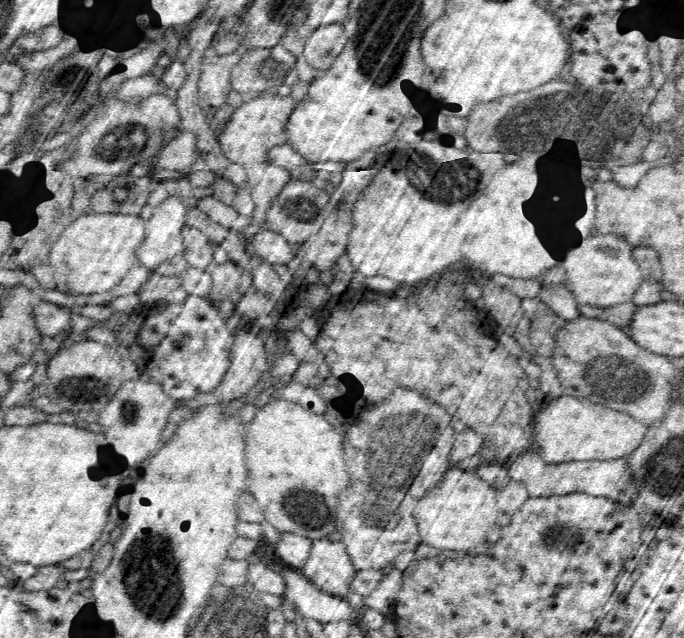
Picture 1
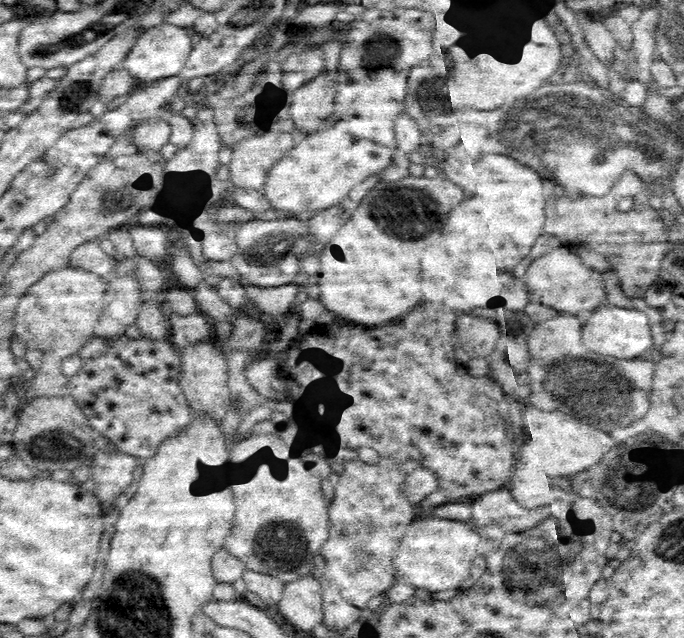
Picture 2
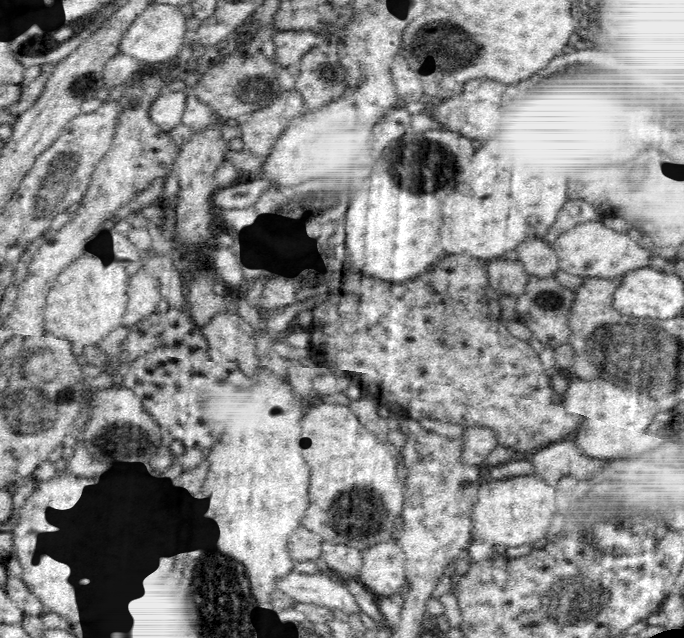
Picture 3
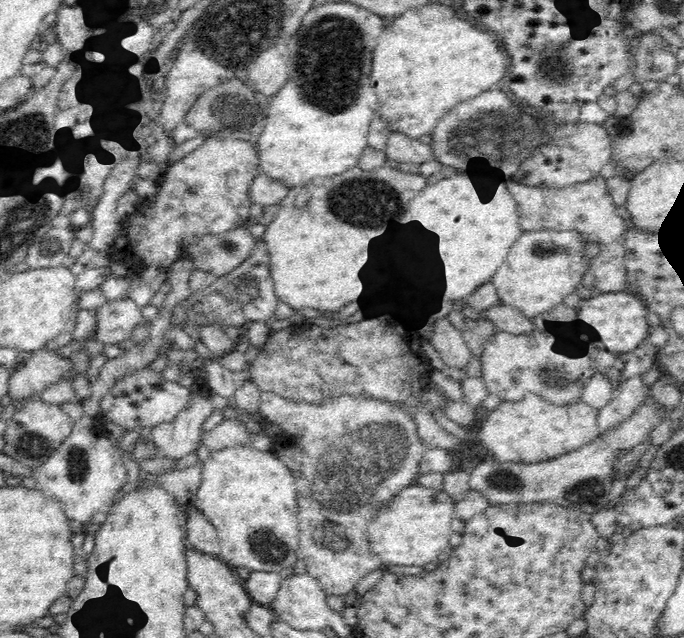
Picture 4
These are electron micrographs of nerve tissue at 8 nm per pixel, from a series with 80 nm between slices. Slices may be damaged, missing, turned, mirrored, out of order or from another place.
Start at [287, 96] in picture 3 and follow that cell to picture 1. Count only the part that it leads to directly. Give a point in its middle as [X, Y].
[259, 126]

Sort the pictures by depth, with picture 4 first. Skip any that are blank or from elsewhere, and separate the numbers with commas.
4, 1, 2, 3

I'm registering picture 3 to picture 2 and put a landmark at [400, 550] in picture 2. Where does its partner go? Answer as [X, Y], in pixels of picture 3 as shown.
[477, 510]

